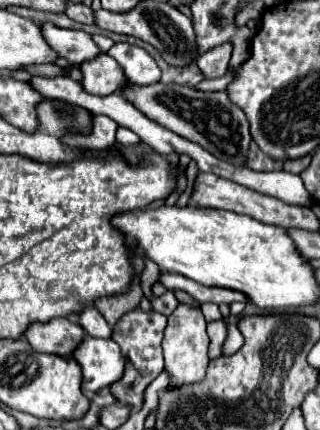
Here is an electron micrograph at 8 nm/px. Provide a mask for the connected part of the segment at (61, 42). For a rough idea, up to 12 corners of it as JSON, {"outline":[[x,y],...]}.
{"outline":[[42,25],[44,39],[68,63],[96,59],[100,47],[84,31]]}

